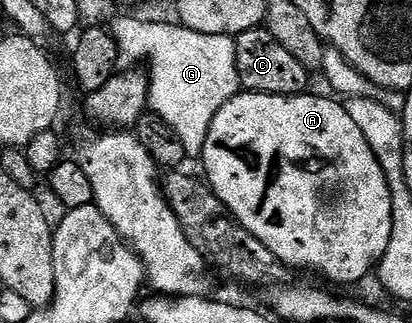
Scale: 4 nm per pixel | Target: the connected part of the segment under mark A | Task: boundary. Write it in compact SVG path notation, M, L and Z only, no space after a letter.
M239 91L212 118L212 126L208 130L208 142L204 142L204 150L200 157L202 168L206 171L204 175L205 183L218 195L220 202L229 210L242 225L276 258L281 264L286 264L292 270L298 268L315 268L318 272L323 272L330 280L335 280L338 284L354 284L357 280L362 280L366 275L373 273L378 264L384 258L384 250L388 250L388 238L392 238L392 194L388 190L388 182L380 170L380 162L376 162L376 154L372 154L372 146L360 134L360 126L352 122L348 115L345 103L337 99L326 96L310 96L303 94L301 96L269 96L259 92Z

